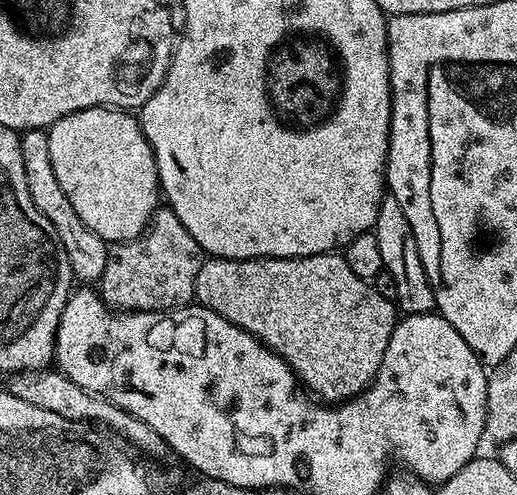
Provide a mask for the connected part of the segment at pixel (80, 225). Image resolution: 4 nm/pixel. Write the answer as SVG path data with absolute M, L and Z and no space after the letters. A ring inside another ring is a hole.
M29 128L20 136L22 162L26 170L26 190L30 190L30 198L34 198L34 206L38 206L38 214L46 218L54 226L62 246L66 250L66 258L70 262L73 277L80 282L98 282L102 278L102 270L106 270L106 254L109 245L82 218L78 218L74 206L70 206L70 198L62 191L58 178L54 175L54 166L50 166L50 138L43 128Z

